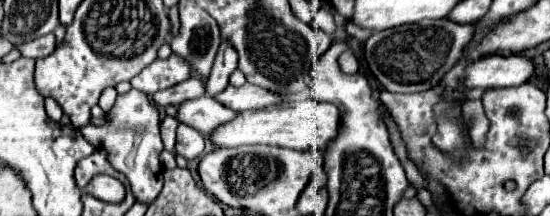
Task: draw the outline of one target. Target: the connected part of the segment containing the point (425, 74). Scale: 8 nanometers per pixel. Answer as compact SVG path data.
M448 19L420 21L394 29L376 31L364 45L364 57L374 77L392 93L418 93L428 91L454 67L464 55L466 45L472 41L476 25L458 25Z

